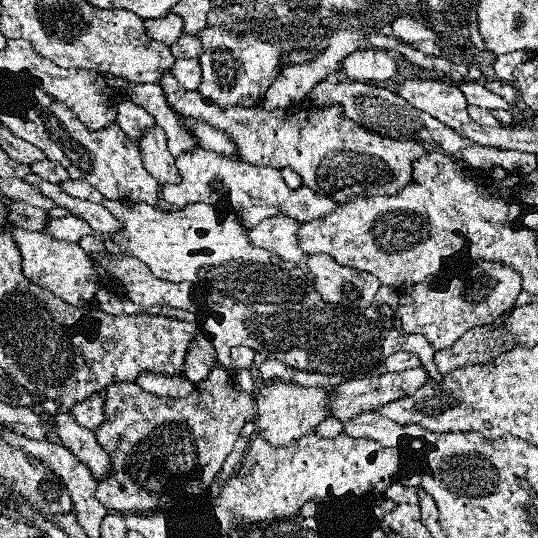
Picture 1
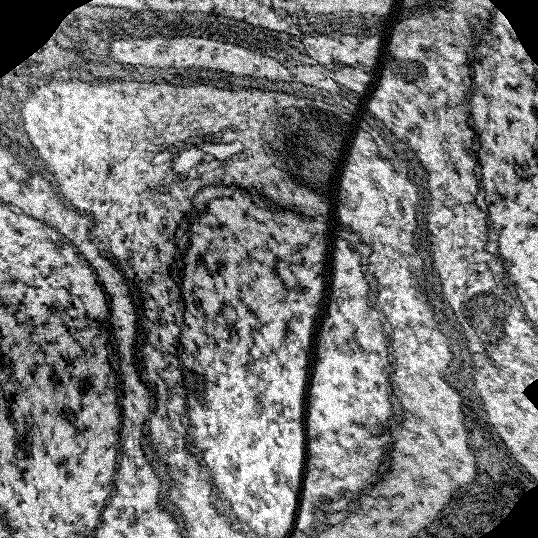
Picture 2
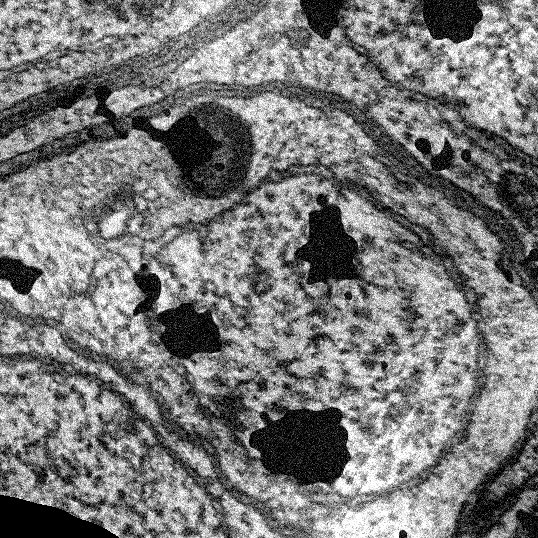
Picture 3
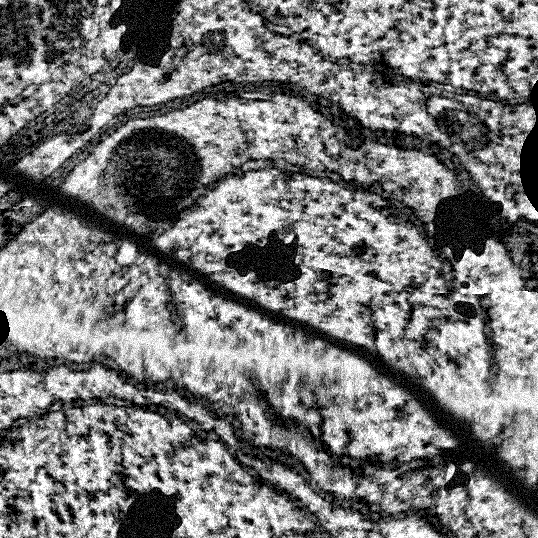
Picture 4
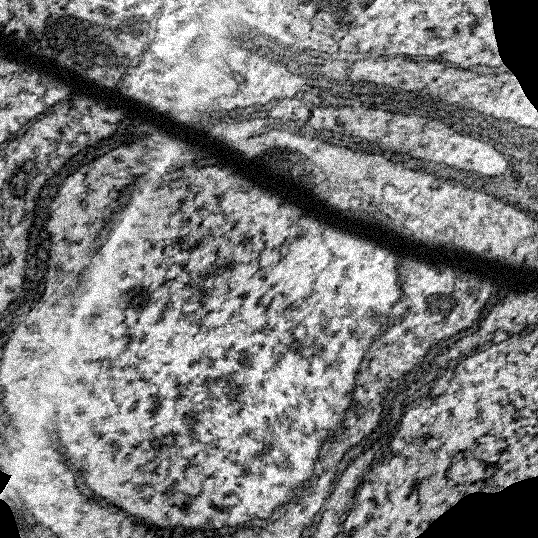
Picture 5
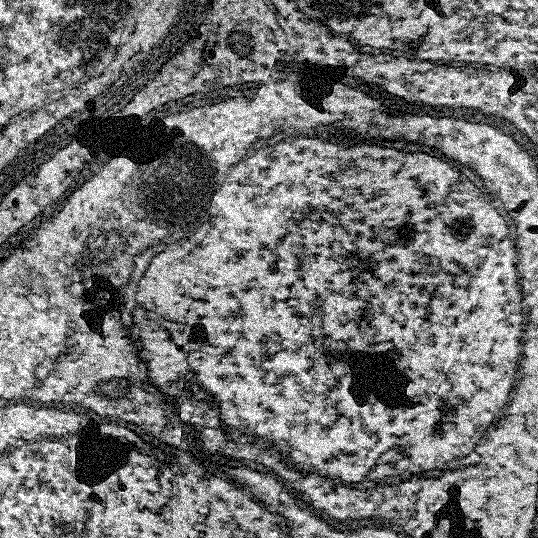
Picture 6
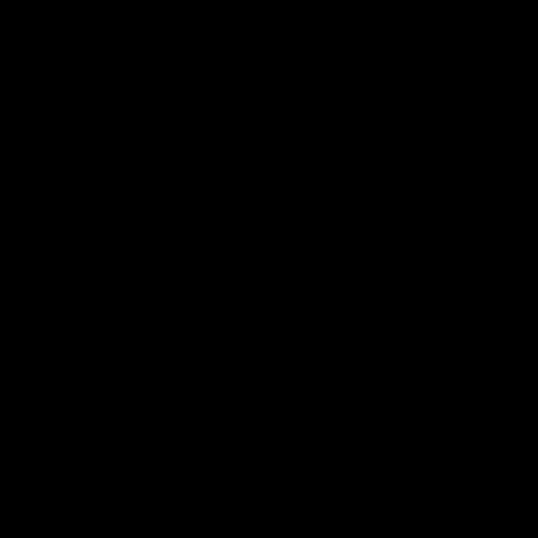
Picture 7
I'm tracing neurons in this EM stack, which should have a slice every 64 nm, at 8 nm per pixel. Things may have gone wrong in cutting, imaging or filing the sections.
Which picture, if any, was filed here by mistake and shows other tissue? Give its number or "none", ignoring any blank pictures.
1

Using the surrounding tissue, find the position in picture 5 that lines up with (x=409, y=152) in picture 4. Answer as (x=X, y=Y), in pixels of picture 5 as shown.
(x=87, y=174)

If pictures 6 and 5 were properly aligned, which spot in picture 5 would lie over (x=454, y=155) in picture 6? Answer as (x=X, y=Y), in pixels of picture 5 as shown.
(x=102, y=196)

